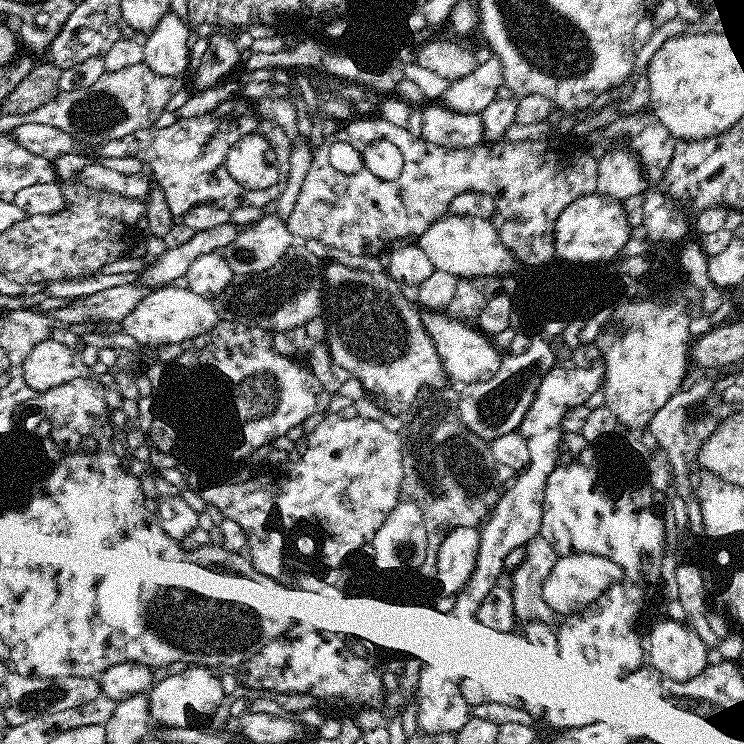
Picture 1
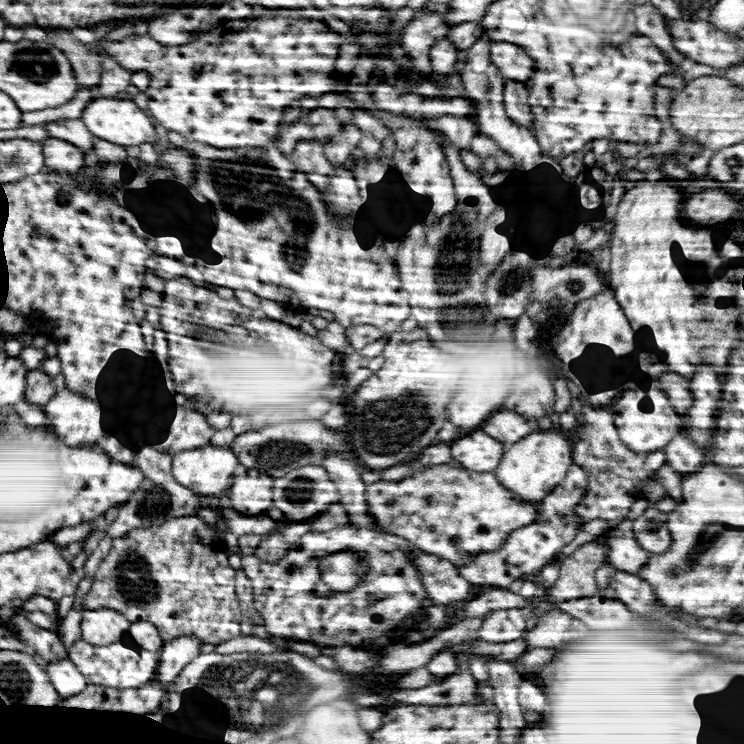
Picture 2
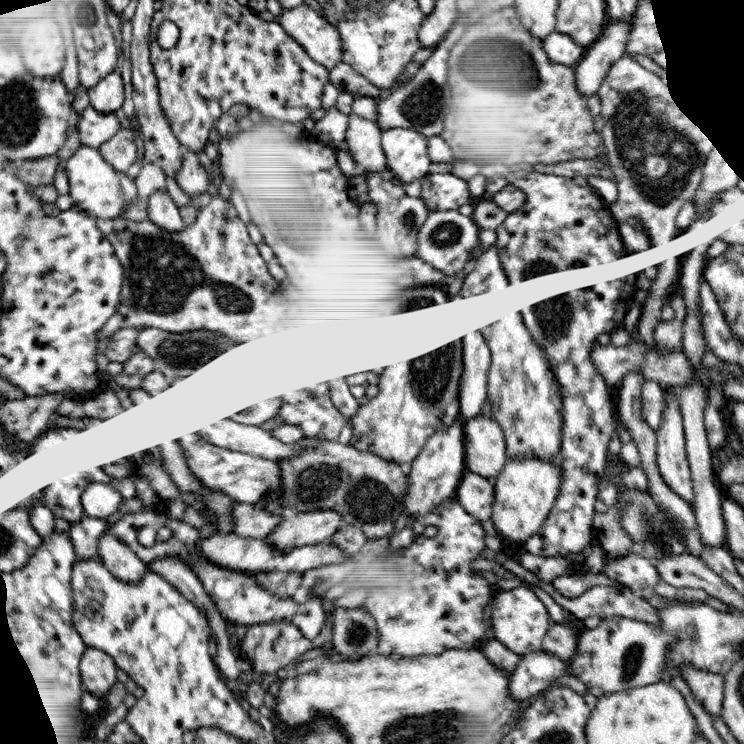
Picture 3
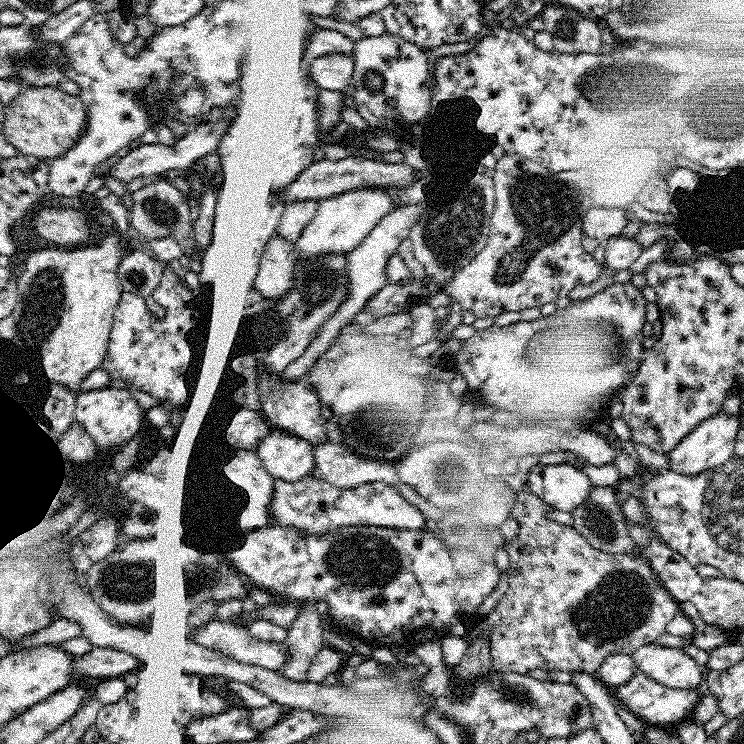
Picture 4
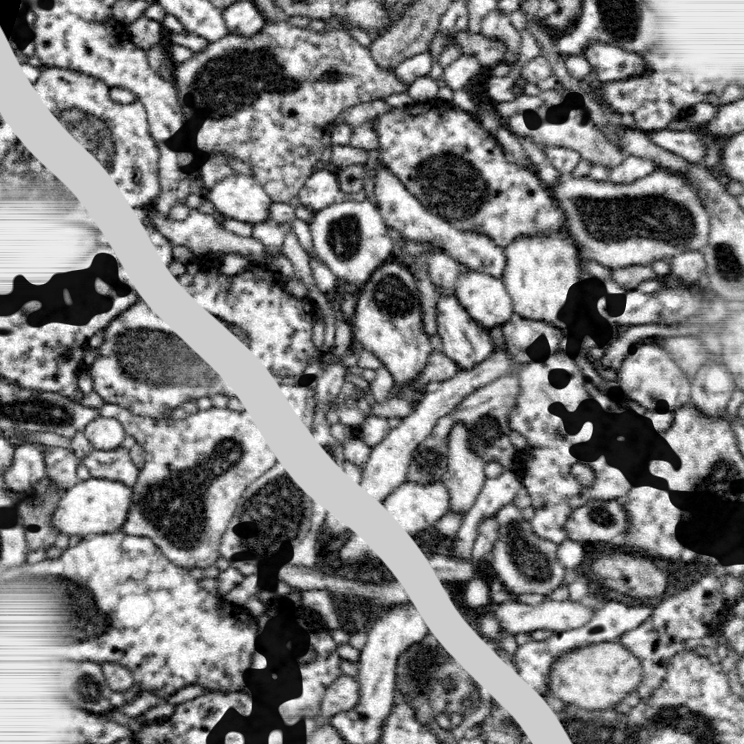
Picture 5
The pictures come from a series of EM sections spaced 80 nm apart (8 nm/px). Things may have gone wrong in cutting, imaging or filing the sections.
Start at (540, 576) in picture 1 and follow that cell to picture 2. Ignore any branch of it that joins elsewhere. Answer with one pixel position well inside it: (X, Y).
(514, 101)

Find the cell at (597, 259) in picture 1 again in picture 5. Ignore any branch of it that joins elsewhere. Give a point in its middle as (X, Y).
(649, 376)

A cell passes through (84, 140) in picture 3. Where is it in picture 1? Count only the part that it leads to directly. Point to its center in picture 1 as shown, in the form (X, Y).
(126, 730)

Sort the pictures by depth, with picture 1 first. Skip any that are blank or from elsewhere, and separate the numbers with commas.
1, 2, 3, 4, 5

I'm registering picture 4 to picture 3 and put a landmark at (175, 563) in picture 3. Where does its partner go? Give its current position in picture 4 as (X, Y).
(293, 128)

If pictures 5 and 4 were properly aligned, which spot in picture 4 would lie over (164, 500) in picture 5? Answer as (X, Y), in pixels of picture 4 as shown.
(554, 210)

